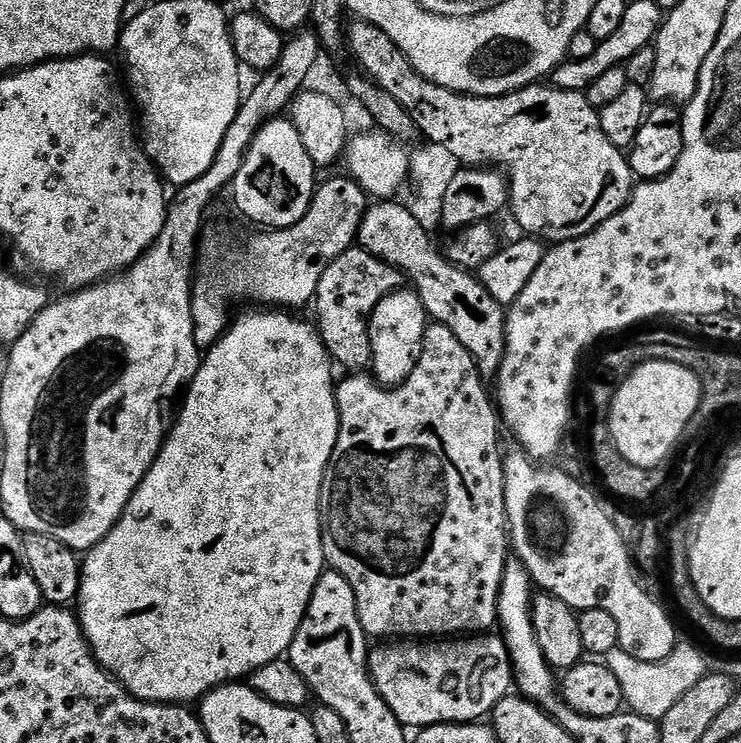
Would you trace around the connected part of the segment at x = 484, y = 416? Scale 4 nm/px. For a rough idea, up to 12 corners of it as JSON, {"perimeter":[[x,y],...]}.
{"perimeter":[[454,330],[336,384],[327,567],[369,638],[498,624],[502,420]]}

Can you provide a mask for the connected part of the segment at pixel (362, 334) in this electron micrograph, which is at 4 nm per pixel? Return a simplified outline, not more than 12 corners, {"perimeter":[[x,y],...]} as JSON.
{"perimeter":[[359,246],[330,262],[314,301],[328,355],[371,365],[368,323],[400,269]]}

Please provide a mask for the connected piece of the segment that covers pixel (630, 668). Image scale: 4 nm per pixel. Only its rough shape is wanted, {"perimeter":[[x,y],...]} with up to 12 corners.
{"perimeter":[[677,643],[642,662],[619,647],[606,657],[625,705],[657,722],[698,686],[710,665]]}

